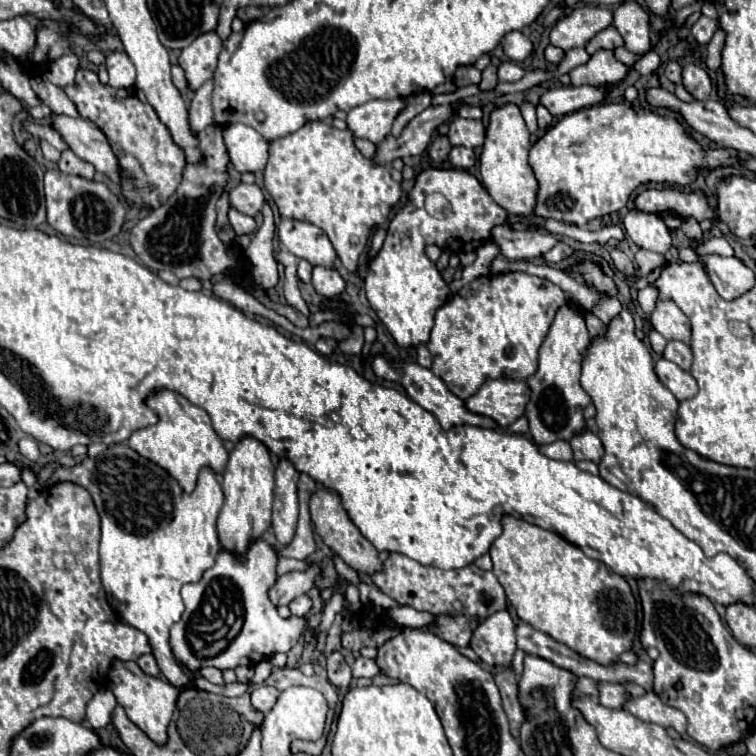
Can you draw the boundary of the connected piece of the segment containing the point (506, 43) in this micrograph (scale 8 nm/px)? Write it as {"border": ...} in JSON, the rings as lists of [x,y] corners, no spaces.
{"border":[[[511,31],[503,39],[503,49],[511,61],[523,61],[531,53],[531,41],[521,31]]]}

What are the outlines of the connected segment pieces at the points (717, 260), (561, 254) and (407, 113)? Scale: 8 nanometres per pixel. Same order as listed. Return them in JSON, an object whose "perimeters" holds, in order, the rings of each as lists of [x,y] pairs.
{"perimeters":[[[[691,247],[679,249],[677,261],[703,261],[711,283],[723,299],[737,299],[755,285],[755,275],[735,257],[697,255]]],[[[558,242],[551,251],[548,251],[543,255],[544,260],[547,263],[557,263],[574,253],[574,250],[563,242]]],[[[423,91],[423,93],[415,93],[415,95],[411,95],[411,97],[407,99],[407,107],[405,107],[405,111],[401,111],[399,117],[395,119],[393,129],[391,129],[391,135],[393,135],[393,137],[399,137],[401,131],[405,129],[405,125],[407,125],[415,115],[419,115],[421,111],[425,111],[429,105],[431,105],[431,93]]]]}

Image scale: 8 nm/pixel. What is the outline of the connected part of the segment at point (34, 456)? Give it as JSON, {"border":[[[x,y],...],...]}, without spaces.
{"border":[[[25,437],[19,441],[19,451],[23,457],[27,457],[31,463],[35,463],[39,459],[39,447],[35,443],[33,437]]]}

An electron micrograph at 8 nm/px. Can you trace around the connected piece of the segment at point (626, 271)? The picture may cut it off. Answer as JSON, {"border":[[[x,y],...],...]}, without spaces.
{"border":[[[611,249],[611,259],[613,259],[613,265],[617,271],[621,271],[623,275],[635,275],[635,265],[633,261],[621,251],[621,249]]]}

